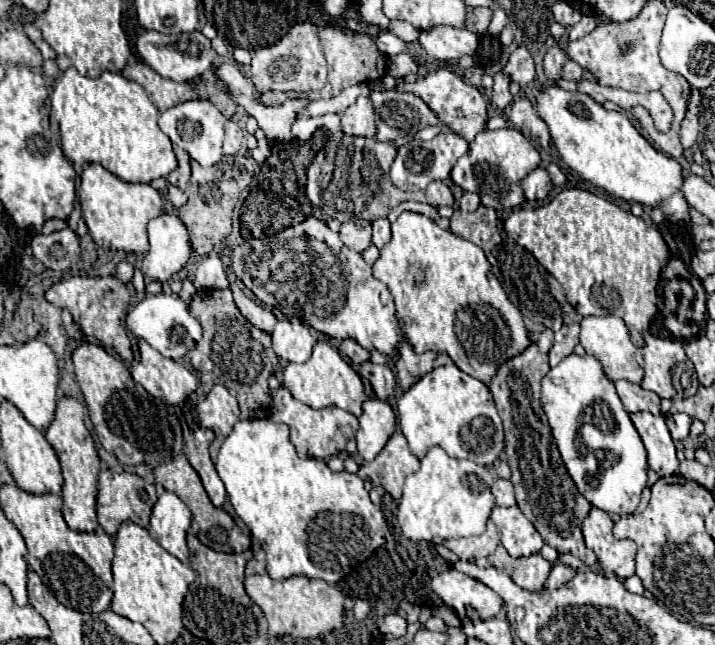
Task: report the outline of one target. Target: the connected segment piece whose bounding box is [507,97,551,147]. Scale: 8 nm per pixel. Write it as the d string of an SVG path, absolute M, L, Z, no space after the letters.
M527 97L515 99L507 109L507 117L531 143L535 143L537 147L549 145L551 137L547 131L547 123L543 123L543 119L535 115L535 105Z

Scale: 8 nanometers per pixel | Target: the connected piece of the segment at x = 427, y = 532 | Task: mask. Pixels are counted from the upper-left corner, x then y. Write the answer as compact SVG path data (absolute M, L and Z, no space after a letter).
M431 447L421 459L421 469L409 475L403 485L397 511L403 537L411 541L445 541L451 537L481 535L495 505L491 493L493 481L495 477L487 467L467 459L451 459L441 447Z

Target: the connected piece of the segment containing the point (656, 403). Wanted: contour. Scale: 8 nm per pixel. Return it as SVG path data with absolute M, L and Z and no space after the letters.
M617 381L615 387L629 413L651 411L653 415L661 415L661 399L657 393L645 391L641 385L635 385L629 381Z

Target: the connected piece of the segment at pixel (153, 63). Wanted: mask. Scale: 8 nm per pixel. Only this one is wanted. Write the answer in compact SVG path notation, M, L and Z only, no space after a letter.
M145 31L137 39L137 51L153 71L173 81L195 81L217 63L217 51L201 31L191 31L183 35L163 35L157 31Z

